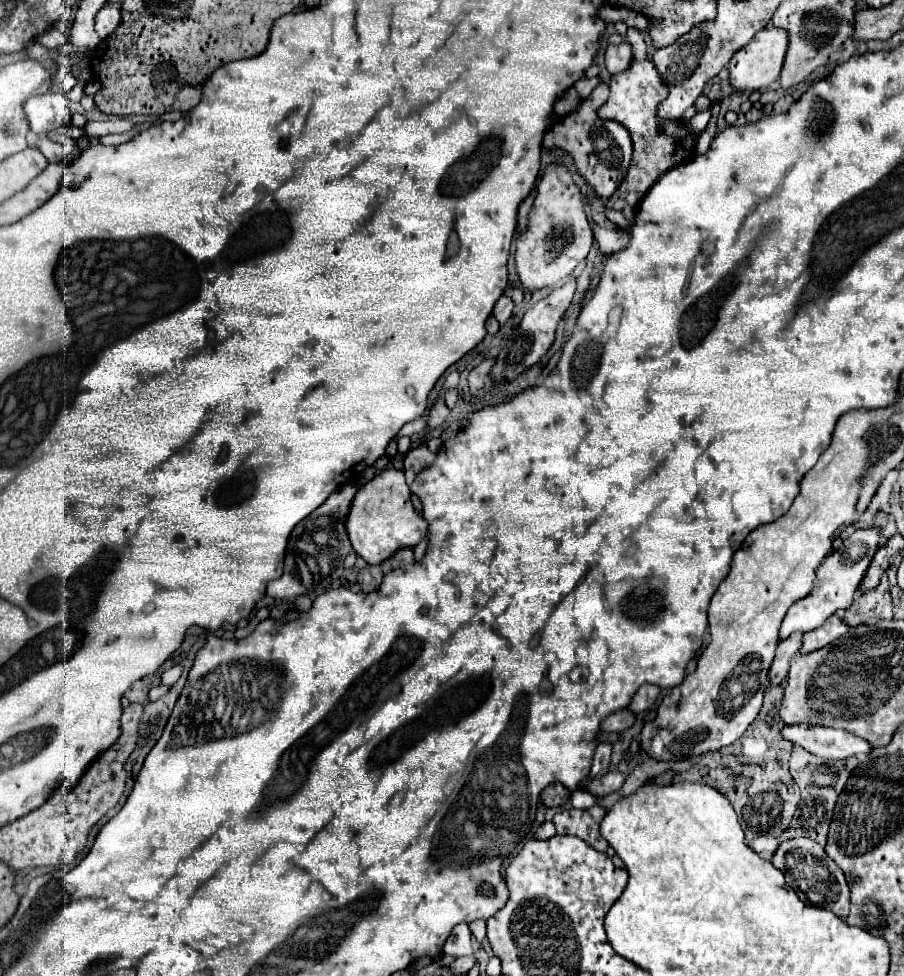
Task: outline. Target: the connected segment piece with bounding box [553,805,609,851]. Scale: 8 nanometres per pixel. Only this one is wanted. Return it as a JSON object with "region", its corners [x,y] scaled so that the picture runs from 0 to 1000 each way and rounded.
{"region":[[[658,825],[647,831],[627,829],[627,831],[616,833],[612,837],[612,843],[614,843],[618,856],[636,856],[636,858],[643,858],[645,862],[649,862],[656,870],[671,872],[674,864],[663,853],[663,845],[665,845],[669,833],[671,831],[665,825]]]}

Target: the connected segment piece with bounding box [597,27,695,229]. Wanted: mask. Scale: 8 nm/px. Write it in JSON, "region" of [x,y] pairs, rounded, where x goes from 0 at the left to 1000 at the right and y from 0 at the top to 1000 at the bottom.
{"region":[[[696,28],[694,32],[694,42],[700,48],[700,60],[696,71],[676,77],[674,83],[674,101],[663,110],[665,122],[680,122],[687,124],[698,140],[700,140],[700,163],[696,169],[696,175],[683,196],[674,202],[674,210],[669,210],[669,220],[685,233],[685,235],[696,235],[702,224],[705,210],[709,204],[716,200],[716,196],[722,192],[722,188],[744,173],[747,169],[753,169],[767,159],[767,149],[769,149],[769,138],[760,132],[758,126],[736,126],[733,136],[727,136],[727,108],[731,101],[738,99],[736,85],[731,83],[727,71],[722,71],[722,65],[716,60],[713,52],[713,42],[707,30]]]}

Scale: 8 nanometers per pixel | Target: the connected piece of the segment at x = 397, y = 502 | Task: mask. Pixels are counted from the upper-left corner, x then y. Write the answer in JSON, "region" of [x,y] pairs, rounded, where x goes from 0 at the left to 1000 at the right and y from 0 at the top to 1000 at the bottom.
{"region":[[[429,477],[395,501],[386,519],[382,542],[395,569],[406,577],[417,579],[433,571],[439,563],[459,560],[472,546],[472,534],[463,530],[463,526],[455,517],[455,503],[447,484]]]}

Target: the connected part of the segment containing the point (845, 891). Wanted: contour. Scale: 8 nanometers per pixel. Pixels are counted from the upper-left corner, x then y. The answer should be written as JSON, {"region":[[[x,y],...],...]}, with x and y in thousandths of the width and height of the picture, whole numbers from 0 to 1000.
{"region":[[[893,858],[868,862],[857,872],[853,884],[862,892],[866,892],[866,897],[871,899],[871,905],[879,911],[879,915],[886,919],[893,919],[895,925],[917,929],[917,933],[921,933],[930,942],[935,942],[939,938],[939,905],[937,905],[937,899],[933,897],[933,890],[926,888],[926,884],[915,878],[913,870],[904,862],[893,860]]]}

